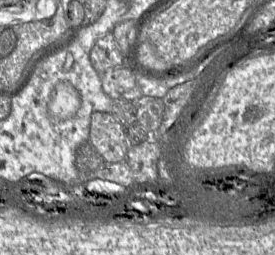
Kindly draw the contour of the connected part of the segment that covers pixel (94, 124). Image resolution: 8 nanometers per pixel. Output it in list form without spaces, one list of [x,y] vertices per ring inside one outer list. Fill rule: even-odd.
[[[108,112],[92,113],[89,142],[108,163],[123,161],[128,151],[125,127]]]

